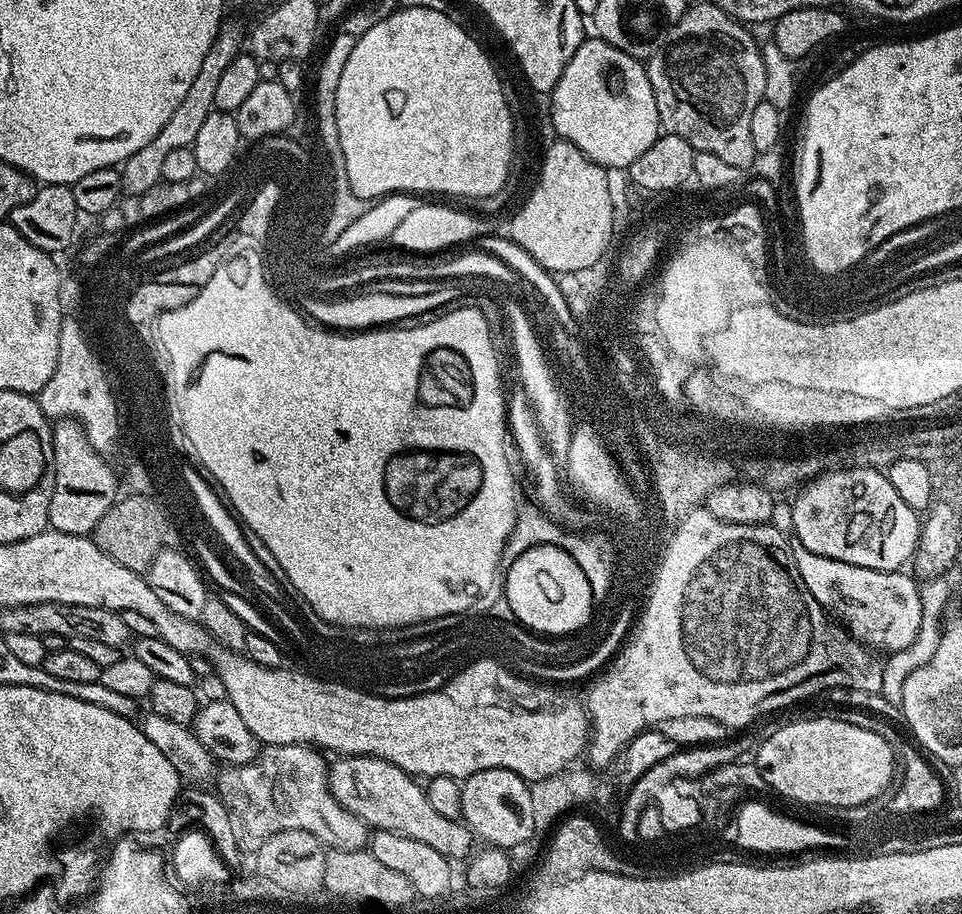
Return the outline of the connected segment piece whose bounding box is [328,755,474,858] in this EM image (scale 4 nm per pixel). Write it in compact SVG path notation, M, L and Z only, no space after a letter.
M341 755L331 761L328 769L328 785L336 801L369 829L426 842L426 846L434 846L438 854L449 858L467 857L474 848L473 833L460 820L442 818L436 813L427 791L416 784L419 783L398 766L374 756Z

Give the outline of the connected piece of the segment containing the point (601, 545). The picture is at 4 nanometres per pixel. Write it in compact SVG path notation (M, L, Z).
M521 499L516 505L515 524L512 527L511 534L508 536L505 551L506 558L512 562L514 556L518 556L536 545L547 544L547 538L552 538L552 544L554 545L564 542L574 552L572 558L581 567L583 574L586 575L593 603L605 603L616 582L616 579L610 575L610 572L612 572L612 556L610 556L608 544L602 538L598 540L598 538L589 538L587 534L582 535L563 530L543 513L533 499Z

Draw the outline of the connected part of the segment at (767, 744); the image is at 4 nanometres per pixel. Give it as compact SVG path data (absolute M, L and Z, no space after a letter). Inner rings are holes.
M831 715L782 725L761 744L759 741L754 752L754 763L760 768L769 789L773 788L778 795L797 800L800 804L820 804L821 809L870 802L875 795L888 788L893 769L892 748L884 738L870 730L862 730L862 726L850 726L850 722L838 721Z

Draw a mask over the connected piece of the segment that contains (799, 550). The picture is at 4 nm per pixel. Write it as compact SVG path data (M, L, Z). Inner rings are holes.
M799 546L793 547L792 553L798 566L798 574L802 574L802 582L806 582L806 590L814 594L814 602L818 602L818 606L822 606L831 619L847 628L852 637L860 641L864 647L880 654L904 654L915 645L916 635L922 626L922 598L920 584L912 581L907 576L907 571L870 570L866 566L854 566L838 558L814 554Z

